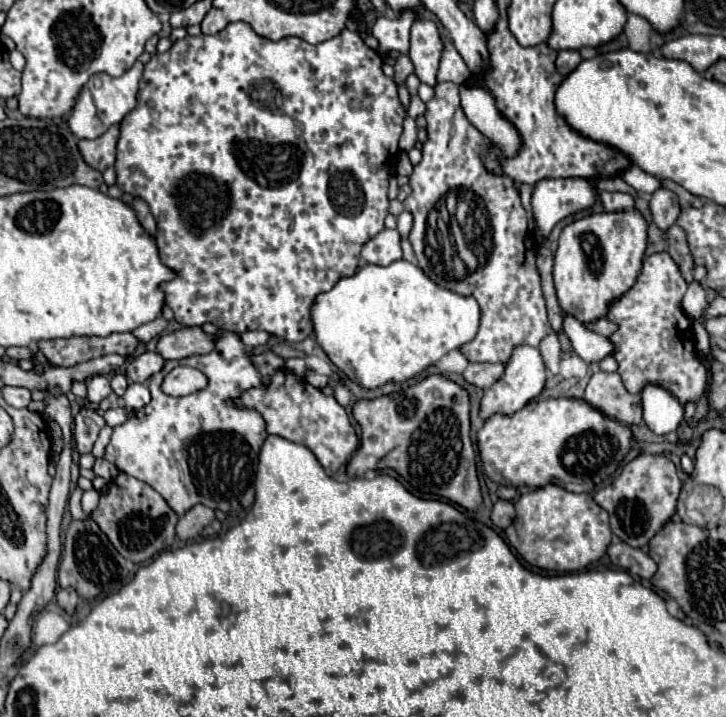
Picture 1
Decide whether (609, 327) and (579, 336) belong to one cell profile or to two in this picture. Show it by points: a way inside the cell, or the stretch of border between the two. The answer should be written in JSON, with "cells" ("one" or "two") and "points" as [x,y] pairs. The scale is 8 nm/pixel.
{"cells":"two","points":[[584,324],[584,326],[588,330],[591,330],[596,334],[601,334],[602,336],[608,337]]}

